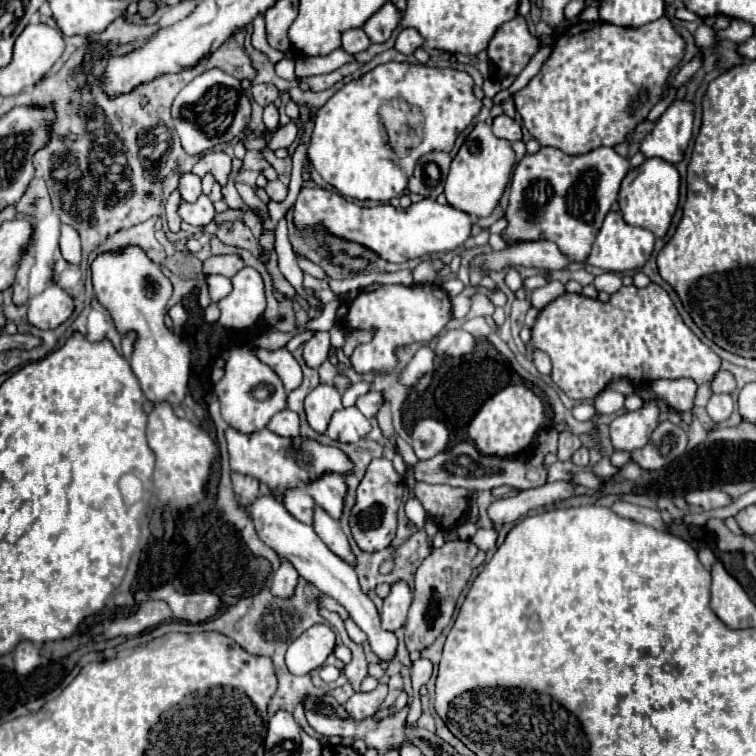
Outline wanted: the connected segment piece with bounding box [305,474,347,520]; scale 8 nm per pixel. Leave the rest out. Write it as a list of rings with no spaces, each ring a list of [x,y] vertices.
[[[329,474],[329,478],[321,478],[321,482],[313,482],[313,486],[305,486],[307,494],[321,506],[331,518],[339,520],[343,514],[343,500],[347,494],[347,484],[337,474]]]

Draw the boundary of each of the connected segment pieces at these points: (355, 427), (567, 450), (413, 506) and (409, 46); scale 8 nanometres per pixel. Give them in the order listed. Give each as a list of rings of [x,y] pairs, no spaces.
[[[357,406],[351,408],[341,408],[333,414],[329,428],[327,428],[327,436],[331,440],[337,442],[357,442],[361,438],[365,438],[371,432],[371,424],[369,420],[357,410]]]
[[[565,432],[565,434],[559,434],[559,460],[569,460],[573,456],[575,450],[581,448],[581,440],[577,438],[577,434],[573,432]]]
[[[411,494],[411,498],[407,500],[405,504],[405,512],[407,512],[407,518],[417,526],[417,528],[423,528],[425,526],[425,510],[421,506],[421,502]]]
[[[403,28],[395,42],[395,48],[403,54],[413,54],[415,48],[419,48],[419,46],[423,46],[423,38],[415,28]]]

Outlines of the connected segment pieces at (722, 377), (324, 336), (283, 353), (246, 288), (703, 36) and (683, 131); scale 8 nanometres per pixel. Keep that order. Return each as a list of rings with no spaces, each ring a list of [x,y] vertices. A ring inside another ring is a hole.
[[[719,372],[713,382],[711,382],[711,388],[715,394],[721,394],[721,392],[733,392],[735,390],[735,378],[729,374],[729,372]]]
[[[315,332],[313,338],[303,346],[303,358],[307,366],[317,368],[321,362],[325,362],[329,356],[329,348],[329,332]]]
[[[259,348],[259,350],[255,350],[255,354],[267,366],[271,366],[277,372],[277,376],[283,380],[287,392],[291,392],[291,390],[295,390],[295,388],[301,386],[301,382],[303,382],[303,370],[301,370],[299,362],[293,358],[291,352],[287,352],[285,348],[275,350],[275,352],[267,352],[267,350]]]
[[[249,266],[239,270],[233,276],[233,292],[219,302],[219,310],[219,324],[223,328],[246,332],[253,330],[257,318],[260,319],[261,316],[267,322],[265,318],[267,306],[265,309],[265,290],[261,274]]]
[[[701,24],[697,30],[695,30],[695,44],[697,44],[697,48],[699,50],[705,50],[705,48],[711,48],[711,46],[715,46],[715,40],[713,40],[713,28],[711,26],[705,26],[705,24]]]
[[[689,102],[671,104],[657,126],[641,140],[639,150],[645,158],[661,158],[669,164],[683,160],[693,128],[693,106]]]

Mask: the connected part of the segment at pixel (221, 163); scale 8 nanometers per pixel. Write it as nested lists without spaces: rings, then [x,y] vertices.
[[[209,150],[201,156],[201,160],[193,166],[191,172],[197,174],[199,178],[203,178],[208,172],[211,172],[215,176],[215,180],[219,180],[219,184],[225,186],[229,174],[231,174],[231,158],[225,152]]]

